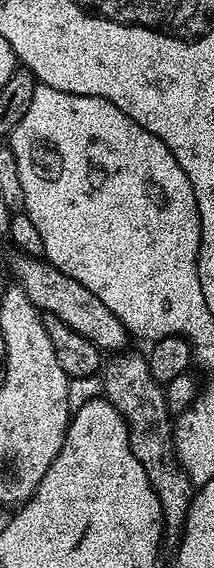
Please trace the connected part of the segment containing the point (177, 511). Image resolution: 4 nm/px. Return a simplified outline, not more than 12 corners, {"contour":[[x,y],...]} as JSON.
{"contour":[[143,353],[105,361],[104,398],[162,507],[164,544],[182,545],[196,485],[176,463],[166,389]]}

